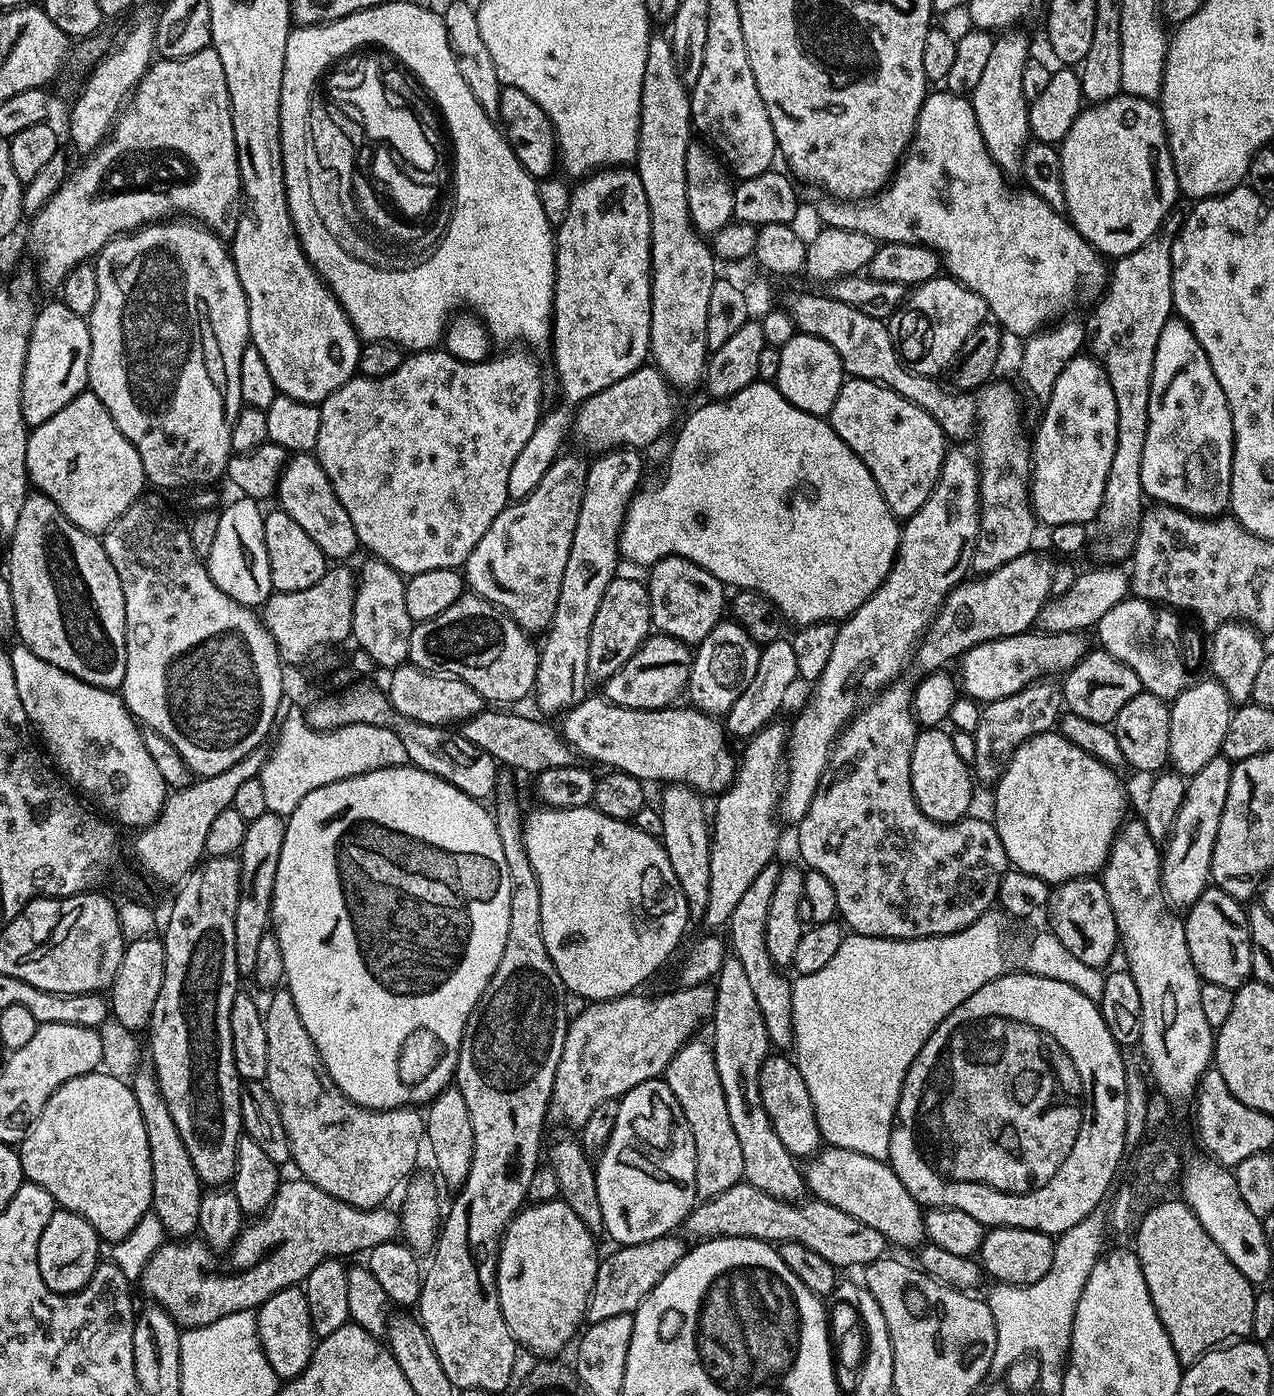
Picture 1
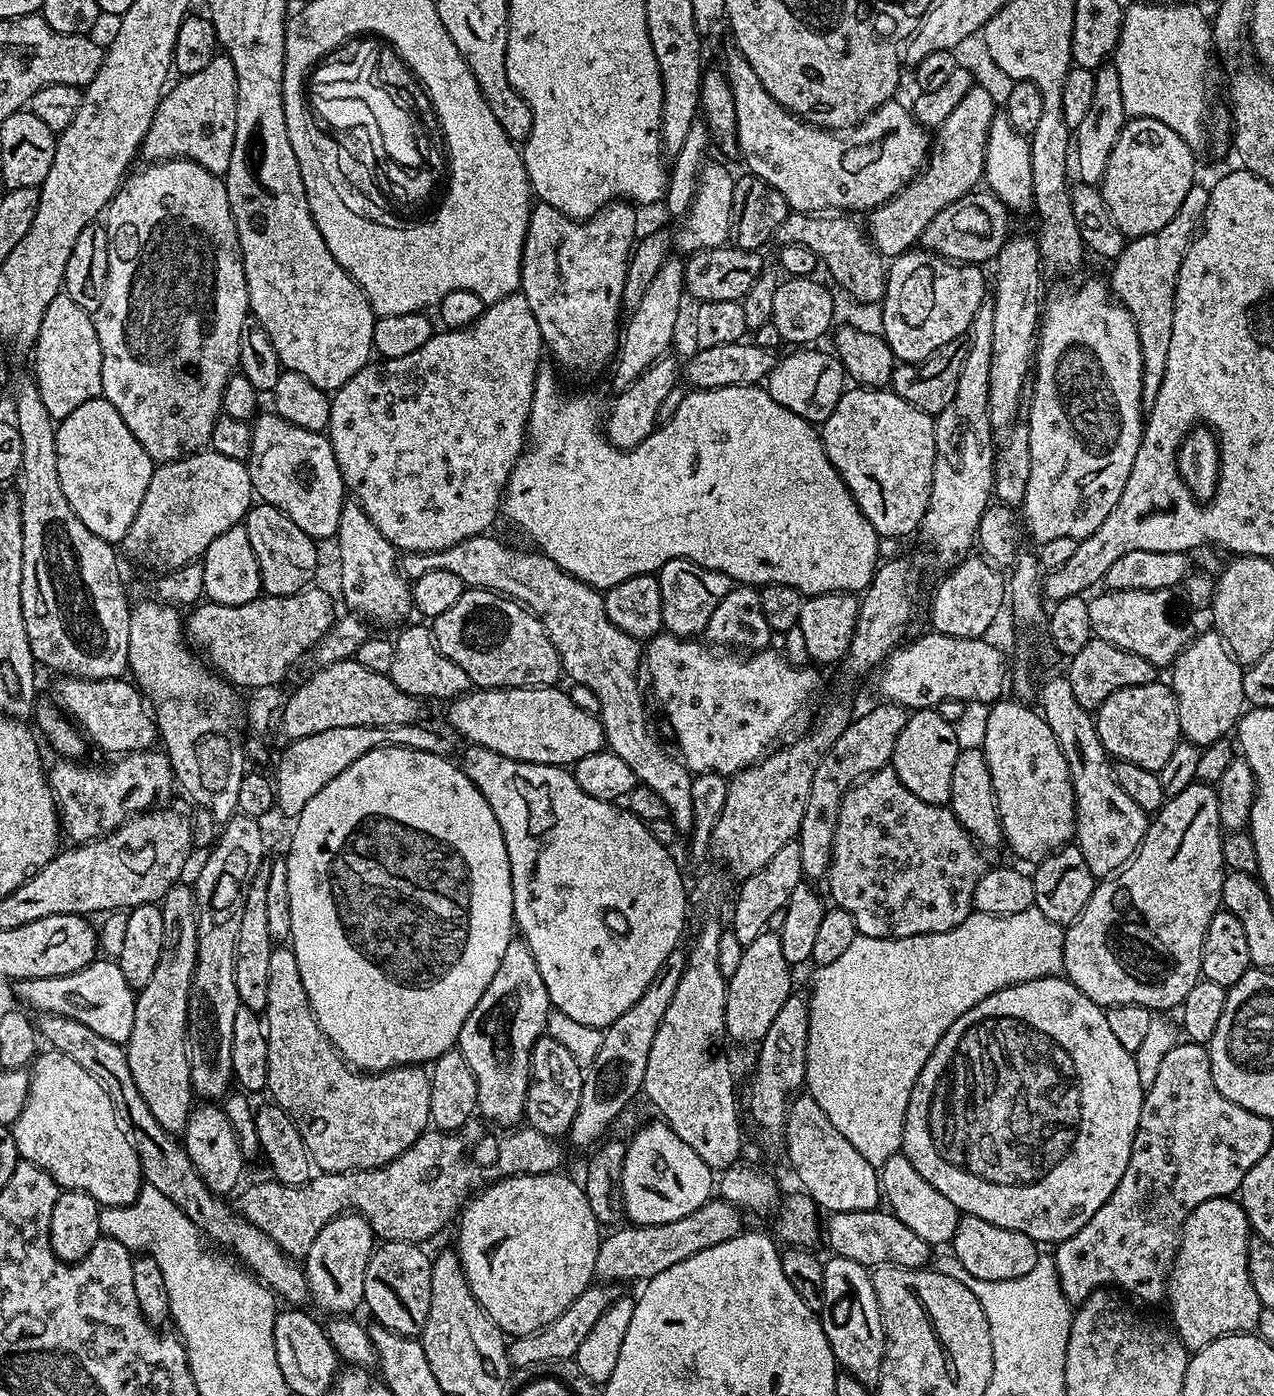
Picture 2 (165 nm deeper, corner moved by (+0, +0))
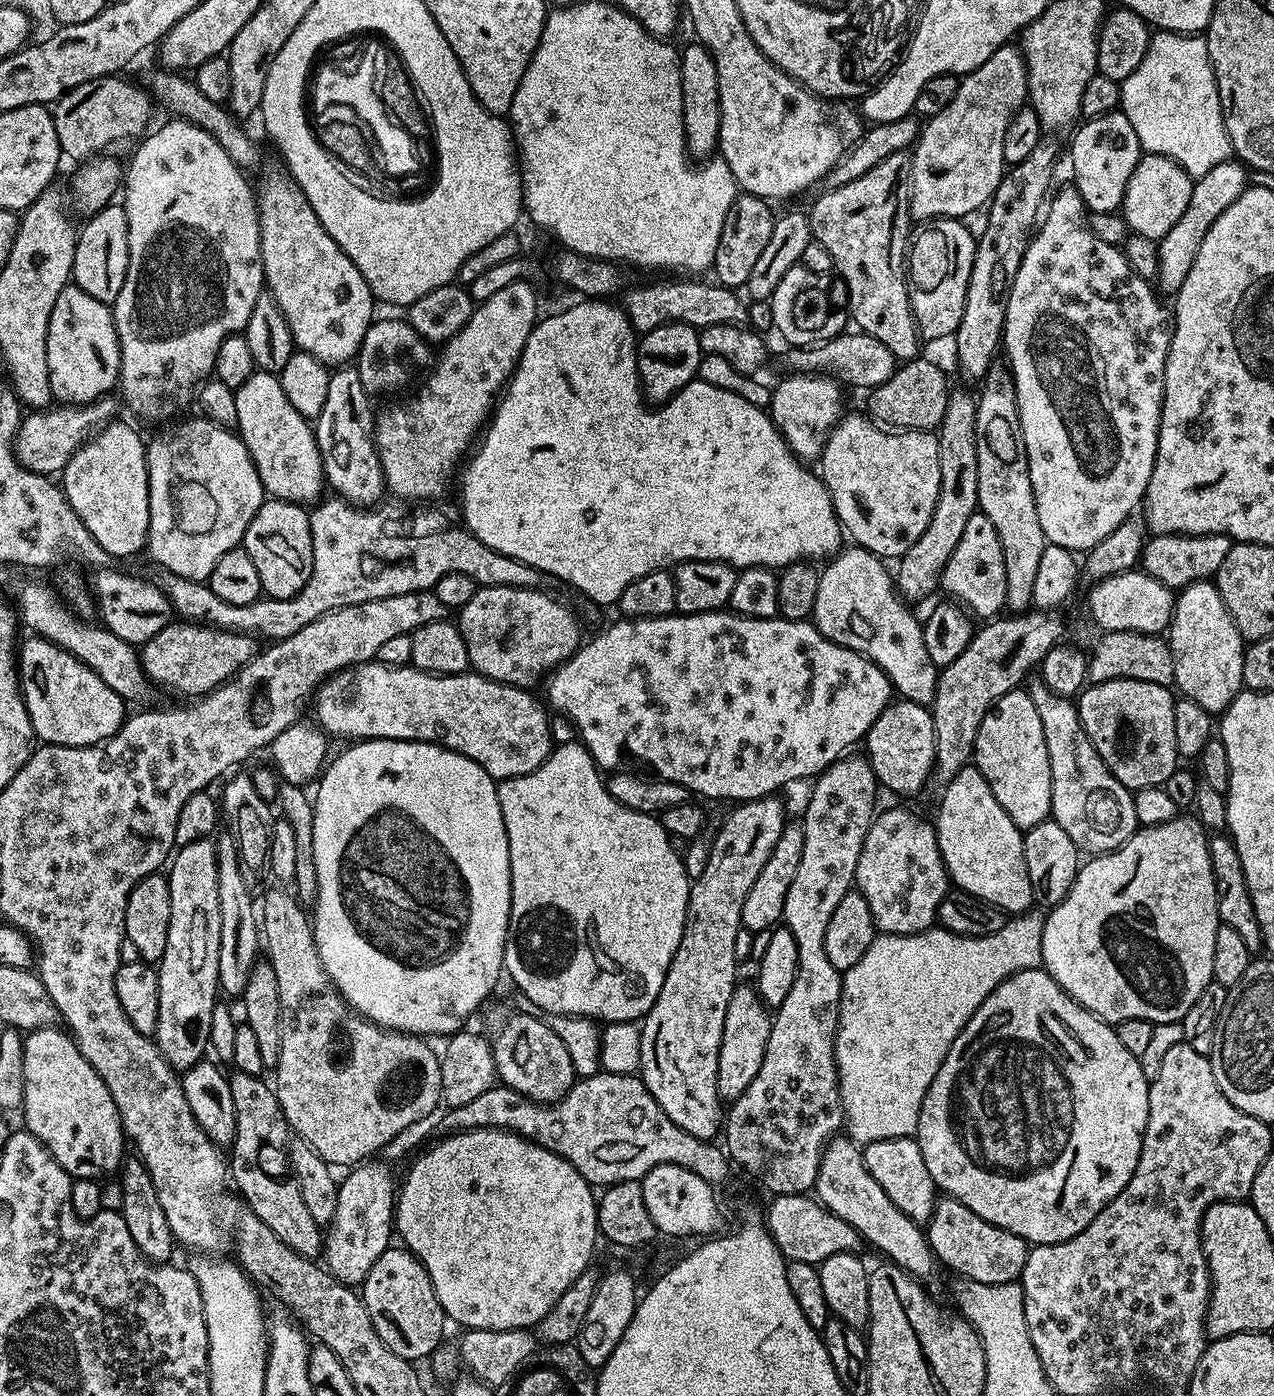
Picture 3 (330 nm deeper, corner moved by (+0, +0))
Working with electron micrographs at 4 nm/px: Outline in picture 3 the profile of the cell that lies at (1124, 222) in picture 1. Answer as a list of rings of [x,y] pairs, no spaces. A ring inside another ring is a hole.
[[[1141,155],[1138,166],[1134,166],[1134,174],[1130,174],[1122,205],[1122,215],[1129,229],[1159,242],[1166,230],[1182,218],[1190,202],[1193,183],[1193,177],[1178,162],[1165,156]]]

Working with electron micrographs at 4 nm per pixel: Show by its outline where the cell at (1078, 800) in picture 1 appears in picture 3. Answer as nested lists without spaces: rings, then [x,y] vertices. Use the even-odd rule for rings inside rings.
[[[1017,690],[1002,694],[992,703],[992,708],[982,718],[982,726],[978,730],[974,767],[986,778],[994,798],[1010,814],[1016,827],[1027,830],[1038,826],[1052,815],[1052,771],[1050,770],[1050,754],[1046,750],[1046,734],[1042,734],[1042,718],[1038,718],[1038,710],[1028,697],[1027,691]]]

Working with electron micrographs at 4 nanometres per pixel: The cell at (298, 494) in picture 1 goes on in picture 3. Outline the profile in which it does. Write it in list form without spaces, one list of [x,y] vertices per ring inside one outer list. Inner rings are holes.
[[[257,370],[253,376],[246,378],[246,382],[242,382],[240,388],[235,389],[235,394],[238,402],[238,422],[236,423],[238,435],[258,470],[258,478],[262,482],[265,493],[269,497],[285,500],[291,504],[315,505],[326,492],[322,454],[318,450],[313,425],[305,420],[302,414],[298,414],[294,406],[290,406],[286,393],[280,385],[279,375]]]

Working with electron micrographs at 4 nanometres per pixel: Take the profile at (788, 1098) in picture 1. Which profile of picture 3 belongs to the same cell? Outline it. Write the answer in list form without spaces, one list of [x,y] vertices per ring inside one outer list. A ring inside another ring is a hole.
[[[837,1134],[824,1147],[818,1166],[818,1178],[814,1189],[815,1199],[829,1208],[842,1222],[850,1222],[856,1233],[868,1240],[881,1252],[881,1257],[904,1269],[914,1278],[925,1278],[938,1268],[936,1255],[926,1239],[926,1232],[915,1224],[890,1198],[886,1198],[882,1186],[870,1178],[870,1170],[864,1165],[864,1153],[855,1140],[844,1134]]]

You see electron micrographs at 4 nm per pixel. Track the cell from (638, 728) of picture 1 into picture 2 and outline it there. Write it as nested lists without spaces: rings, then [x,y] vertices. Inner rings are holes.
[[[560,686],[542,688],[490,688],[469,690],[456,697],[447,705],[452,728],[468,740],[469,745],[480,744],[486,750],[494,750],[511,760],[521,760],[527,764],[554,764],[574,766],[586,754],[594,754],[605,747],[604,728],[599,715],[580,709],[571,700],[569,693]]]

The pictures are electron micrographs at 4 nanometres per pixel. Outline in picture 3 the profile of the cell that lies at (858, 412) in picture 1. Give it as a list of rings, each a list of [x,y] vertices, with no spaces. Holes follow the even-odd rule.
[[[845,415],[840,423],[836,425],[828,434],[828,441],[824,444],[824,450],[820,453],[818,461],[818,472],[822,477],[824,484],[828,487],[828,493],[832,499],[832,505],[836,511],[836,516],[840,520],[840,527],[845,533],[848,532],[853,536],[855,543],[861,548],[865,548],[867,552],[872,552],[881,558],[899,558],[906,554],[906,550],[910,550],[910,546],[914,546],[914,542],[918,542],[918,538],[922,534],[922,530],[926,530],[926,526],[930,522],[930,518],[934,514],[934,506],[938,502],[938,490],[940,489],[940,471],[938,470],[938,442],[936,436],[928,430],[889,430],[887,427],[881,426],[877,421],[864,416]]]

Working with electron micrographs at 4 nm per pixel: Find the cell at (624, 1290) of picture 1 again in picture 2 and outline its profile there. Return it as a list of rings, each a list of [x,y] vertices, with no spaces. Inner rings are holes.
[[[593,1282],[588,1285],[586,1290],[582,1290],[582,1294],[574,1302],[570,1302],[570,1306],[562,1314],[558,1314],[558,1318],[554,1318],[554,1322],[550,1322],[544,1328],[539,1328],[531,1336],[515,1337],[508,1344],[508,1363],[512,1368],[521,1368],[522,1366],[530,1366],[531,1364],[541,1364],[542,1362],[550,1362],[558,1358],[575,1357],[578,1346],[582,1346],[586,1334],[590,1334],[590,1330],[594,1327],[594,1322],[598,1322],[598,1318],[609,1308],[611,1304],[623,1295],[623,1287],[616,1282]]]

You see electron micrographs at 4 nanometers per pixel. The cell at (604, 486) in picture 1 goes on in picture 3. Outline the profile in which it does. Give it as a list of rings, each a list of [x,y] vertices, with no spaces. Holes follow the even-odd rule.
[[[663,324],[643,333],[636,345],[636,369],[645,397],[663,402],[681,392],[690,381],[697,379],[701,355],[699,331],[689,324]]]

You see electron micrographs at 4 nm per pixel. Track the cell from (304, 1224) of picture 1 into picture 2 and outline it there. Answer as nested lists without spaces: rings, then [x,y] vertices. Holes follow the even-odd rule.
[[[473,1118],[456,1132],[425,1130],[402,1155],[389,1164],[383,1164],[381,1168],[363,1168],[357,1172],[320,1172],[313,1175],[307,1184],[298,1186],[281,1184],[275,1178],[267,1178],[261,1184],[249,1186],[248,1193],[240,1200],[240,1208],[238,1204],[238,1212],[262,1229],[284,1251],[285,1256],[293,1258],[307,1256],[310,1246],[314,1246],[314,1238],[318,1238],[318,1232],[335,1216],[348,1213],[366,1217],[373,1237],[381,1241],[423,1245],[424,1240],[438,1235],[451,1220],[453,1223],[470,1197],[481,1188],[511,1176],[546,1174],[561,1167],[559,1164],[564,1160],[564,1152],[560,1149],[561,1141],[557,1137],[542,1134],[531,1126],[516,1126],[511,1130],[496,1130],[496,1133],[491,1130],[483,1119]]]

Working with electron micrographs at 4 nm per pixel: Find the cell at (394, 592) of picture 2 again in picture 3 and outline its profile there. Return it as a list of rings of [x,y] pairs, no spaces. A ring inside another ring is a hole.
[[[340,366],[330,375],[330,386],[326,390],[326,402],[322,414],[314,421],[318,450],[322,454],[324,479],[337,497],[356,508],[371,508],[386,496],[384,471],[376,449],[374,431],[374,408],[368,405],[370,395],[363,389],[355,367]]]

